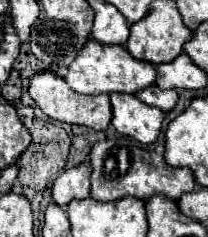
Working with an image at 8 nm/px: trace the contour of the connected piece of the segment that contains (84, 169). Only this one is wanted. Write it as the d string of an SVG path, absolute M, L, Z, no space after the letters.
M79 163L63 171L53 183L53 201L61 207L69 205L71 199L89 197L91 189L91 163Z

